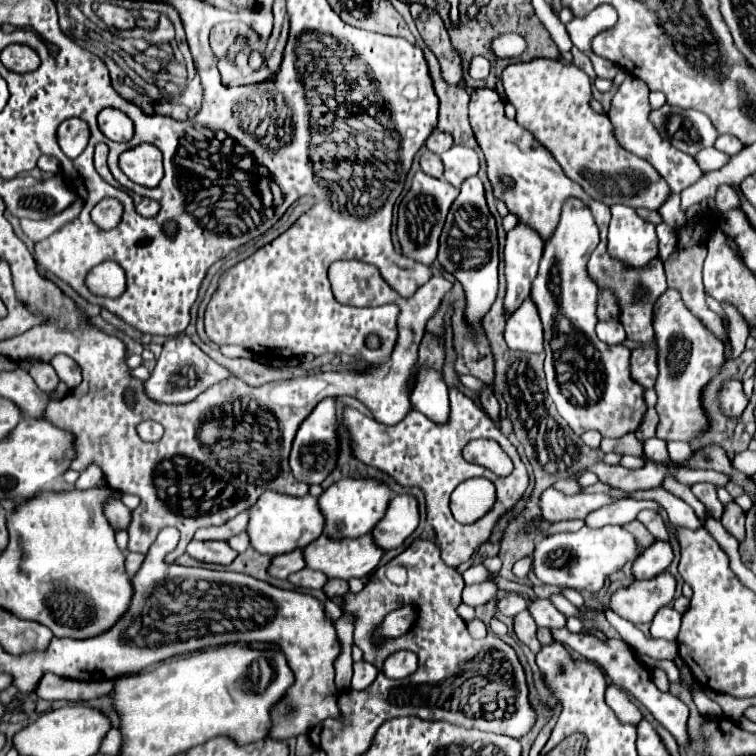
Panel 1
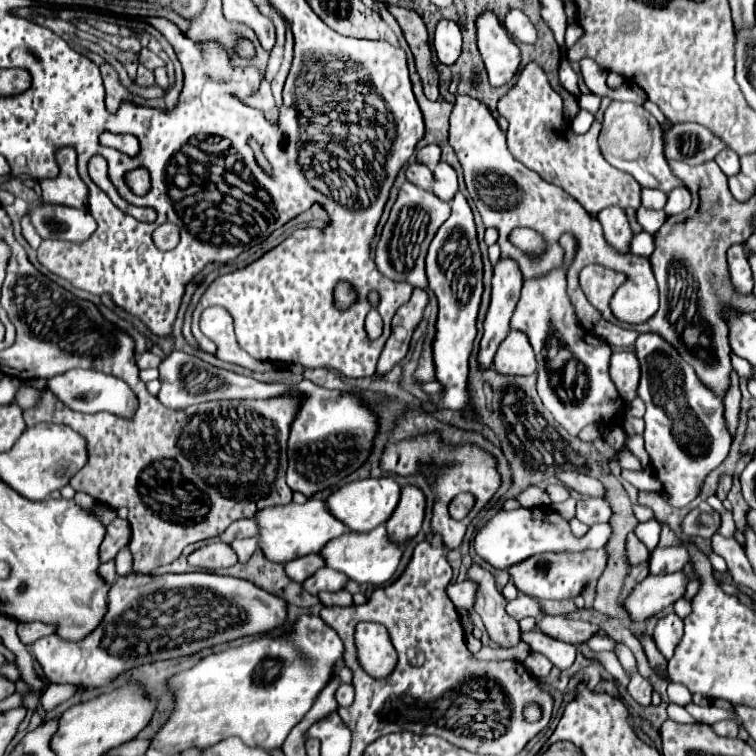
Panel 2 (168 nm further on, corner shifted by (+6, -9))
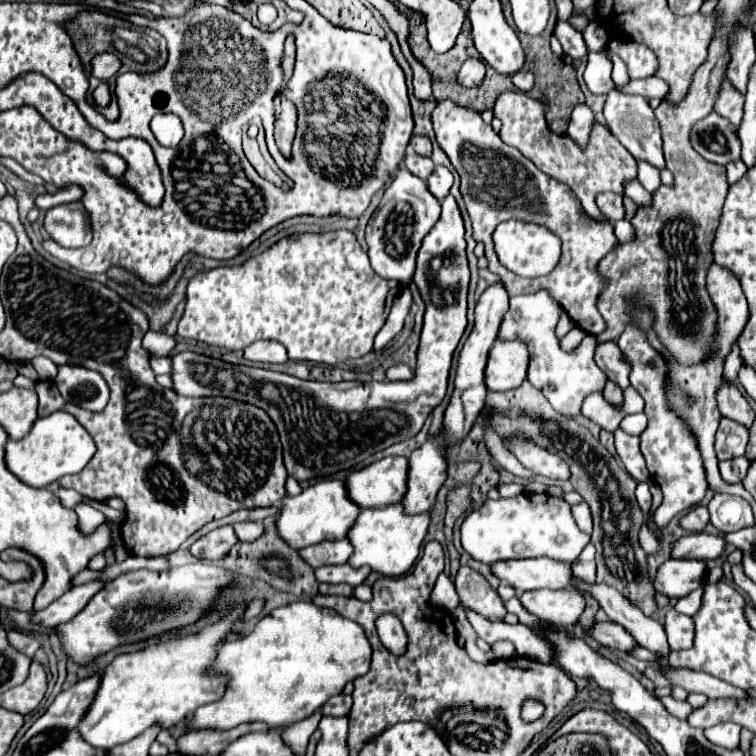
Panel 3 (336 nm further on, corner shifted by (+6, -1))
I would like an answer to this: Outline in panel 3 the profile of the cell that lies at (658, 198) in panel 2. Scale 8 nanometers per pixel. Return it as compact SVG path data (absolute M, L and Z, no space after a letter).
M638 161L638 181L650 191L654 193L654 189L660 187L660 171L654 169L654 165L646 163L646 161Z

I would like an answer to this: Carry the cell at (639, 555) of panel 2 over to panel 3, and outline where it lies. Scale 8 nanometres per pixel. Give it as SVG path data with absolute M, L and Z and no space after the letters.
M646 525L640 529L640 545L642 545L642 549L644 549L648 555L658 553L658 549L660 549L658 539L654 537L654 533L652 533L652 531L648 531L648 527L646 527Z

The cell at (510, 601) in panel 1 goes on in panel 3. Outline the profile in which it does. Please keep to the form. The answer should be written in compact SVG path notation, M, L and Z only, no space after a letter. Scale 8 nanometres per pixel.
M538 589L520 595L520 603L538 619L560 627L572 627L584 613L586 601L576 589Z

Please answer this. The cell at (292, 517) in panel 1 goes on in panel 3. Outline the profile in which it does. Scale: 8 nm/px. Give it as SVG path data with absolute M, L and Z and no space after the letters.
M328 479L314 485L308 485L300 495L286 497L280 517L278 517L278 533L286 539L286 543L294 549L304 549L308 545L316 545L318 541L334 541L348 535L354 525L360 509L350 501L346 493L346 481Z

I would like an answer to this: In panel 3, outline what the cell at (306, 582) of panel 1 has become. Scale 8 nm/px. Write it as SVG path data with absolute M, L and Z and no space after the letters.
M324 565L316 569L316 579L326 581L326 583L348 583L352 587L360 585L366 581L366 577L372 573L370 567L358 567L354 569L352 565Z

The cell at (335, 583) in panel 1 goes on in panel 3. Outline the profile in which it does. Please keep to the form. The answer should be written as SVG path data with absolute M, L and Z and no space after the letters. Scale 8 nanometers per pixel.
M320 583L320 593L322 593L322 595L352 595L352 587L350 587L350 585Z

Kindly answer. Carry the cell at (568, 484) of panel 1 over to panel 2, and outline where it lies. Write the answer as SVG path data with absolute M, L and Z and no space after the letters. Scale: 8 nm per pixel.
M528 487L516 499L524 507L546 507L546 505L550 505L550 497L548 497L546 489L540 489L540 487Z

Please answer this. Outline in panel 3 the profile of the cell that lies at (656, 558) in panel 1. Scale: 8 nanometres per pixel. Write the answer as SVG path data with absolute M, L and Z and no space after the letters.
M690 533L676 541L672 549L674 559L720 559L726 553L728 541L724 535L712 535L712 533Z

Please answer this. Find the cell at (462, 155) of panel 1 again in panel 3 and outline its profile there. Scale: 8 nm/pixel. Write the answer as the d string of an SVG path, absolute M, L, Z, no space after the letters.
M436 167L434 173L426 179L426 185L434 197L440 197L440 201L450 193L452 187L452 173L446 167Z

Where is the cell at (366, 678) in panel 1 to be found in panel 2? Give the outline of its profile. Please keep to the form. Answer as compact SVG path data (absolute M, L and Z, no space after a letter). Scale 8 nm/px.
M352 683L340 685L340 689L338 689L338 693L336 693L336 701L338 701L338 705L342 705L342 707L352 705L352 701L354 701L354 687L352 687Z

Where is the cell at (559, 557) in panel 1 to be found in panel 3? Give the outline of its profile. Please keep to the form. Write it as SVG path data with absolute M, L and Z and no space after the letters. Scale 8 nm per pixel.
M512 559L496 561L490 571L500 581L506 581L516 593L534 589L564 589L572 585L572 571L568 563L550 559Z

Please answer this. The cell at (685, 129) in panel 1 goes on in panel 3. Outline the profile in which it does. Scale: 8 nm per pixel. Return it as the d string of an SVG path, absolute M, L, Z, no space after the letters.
M712 113L696 123L692 131L692 145L704 159L718 165L740 161L738 129L734 129L734 125L730 125L730 121L718 113Z

